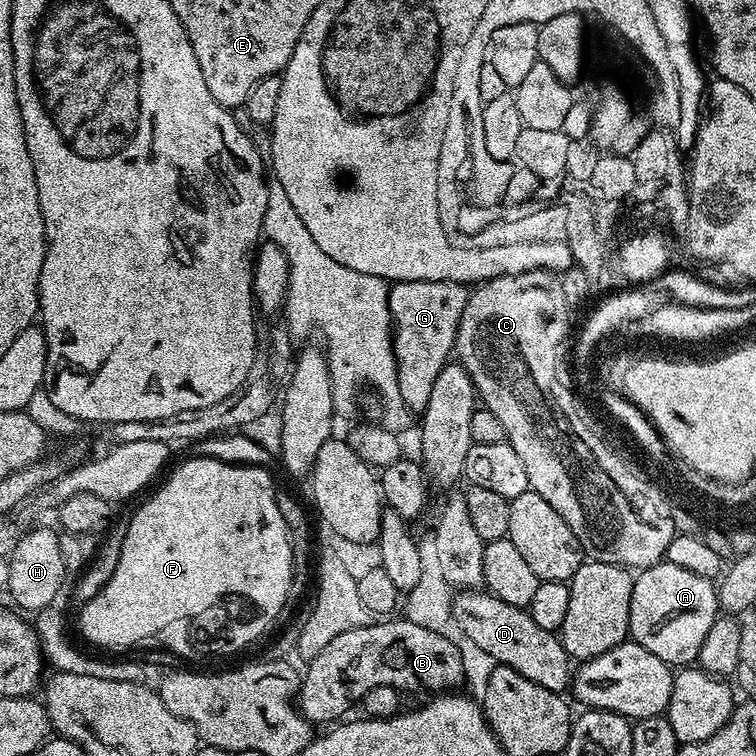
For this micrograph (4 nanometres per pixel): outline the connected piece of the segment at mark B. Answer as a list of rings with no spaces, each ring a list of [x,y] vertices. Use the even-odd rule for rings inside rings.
[[[385,618],[381,624],[372,625],[372,626],[363,626],[362,629],[352,629],[347,630],[346,633],[338,635],[338,637],[334,638],[332,642],[320,654],[316,657],[309,659],[307,661],[306,666],[308,669],[303,669],[302,679],[300,682],[300,690],[298,693],[298,707],[300,709],[300,713],[302,713],[307,720],[313,724],[313,726],[320,726],[320,723],[323,720],[332,720],[328,722],[336,722],[341,719],[340,716],[344,711],[347,710],[348,707],[351,706],[352,703],[363,701],[364,695],[370,690],[374,690],[374,686],[390,686],[391,688],[397,690],[405,690],[404,688],[425,688],[428,691],[428,694],[444,694],[449,690],[456,690],[458,686],[461,687],[465,683],[465,678],[463,674],[463,664],[462,658],[459,656],[458,647],[455,646],[454,642],[450,642],[449,638],[444,638],[441,634],[436,634],[433,630],[426,630],[423,626],[415,625],[414,622],[405,619],[399,618]]]

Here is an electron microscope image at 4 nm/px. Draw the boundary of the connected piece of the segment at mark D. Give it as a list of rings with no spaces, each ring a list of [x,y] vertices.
[[[460,590],[452,598],[453,616],[475,645],[486,650],[497,664],[509,664],[522,678],[546,686],[546,690],[564,694],[569,691],[574,664],[562,646],[559,635],[542,630],[525,609],[499,600],[487,590]]]

